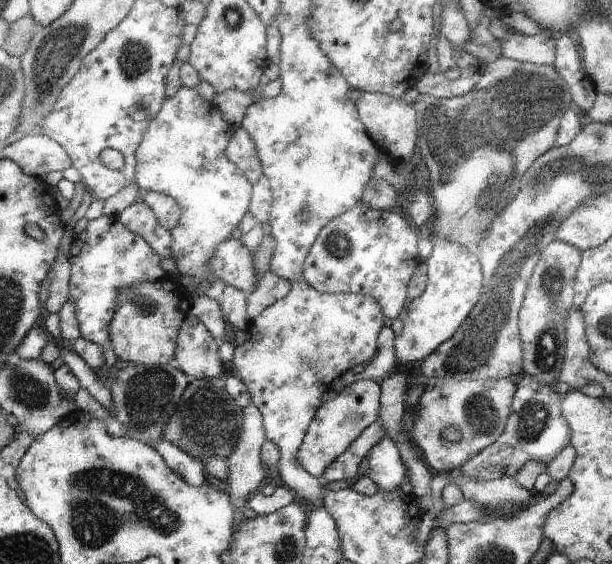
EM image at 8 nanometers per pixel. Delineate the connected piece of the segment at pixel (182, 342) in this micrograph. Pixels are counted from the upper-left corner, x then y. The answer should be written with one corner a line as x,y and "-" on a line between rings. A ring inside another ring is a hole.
189,313
182,322
173,365
196,380
217,378
228,371
219,356
219,342

